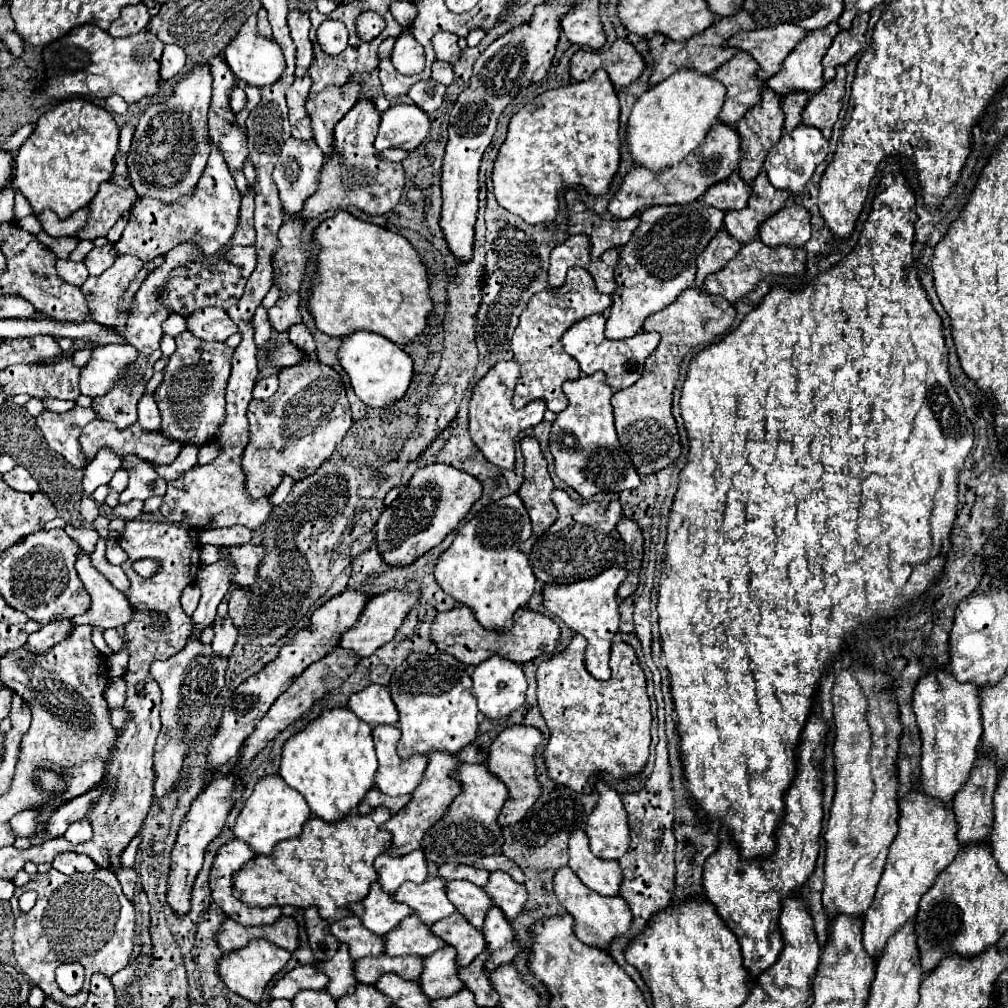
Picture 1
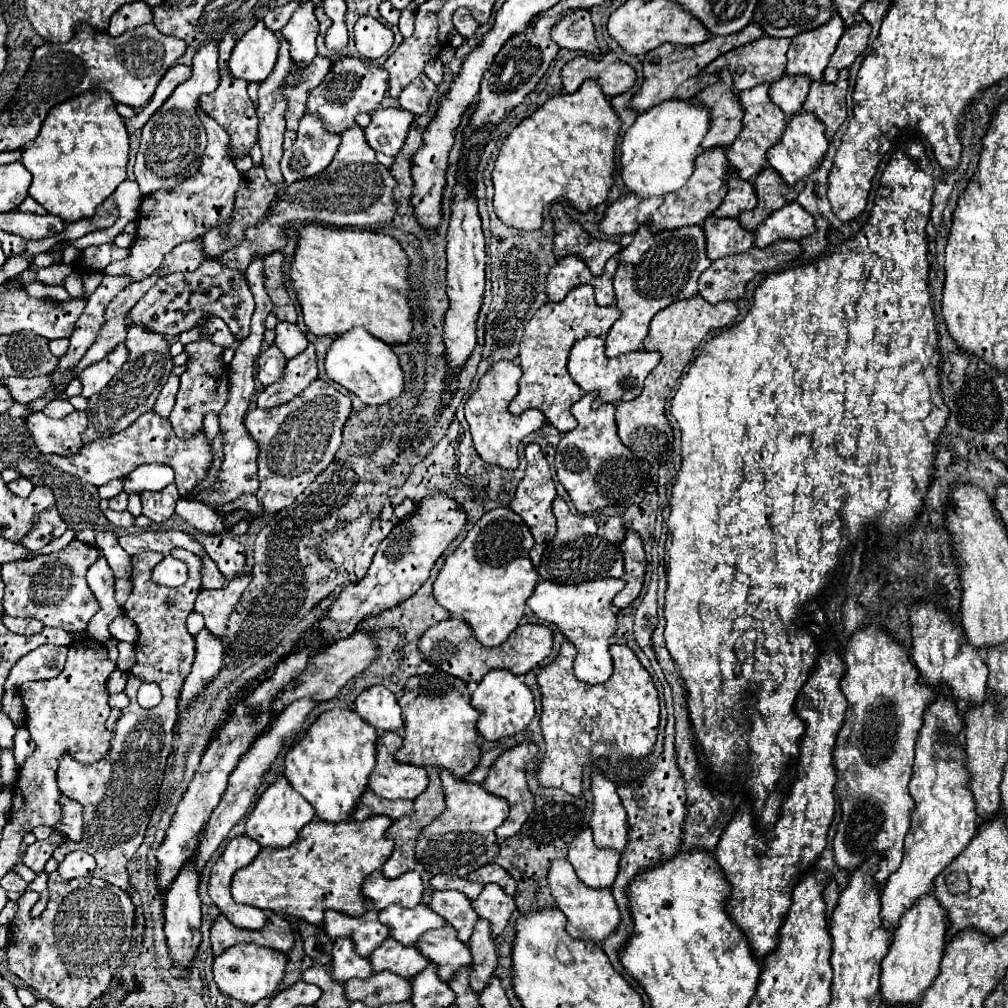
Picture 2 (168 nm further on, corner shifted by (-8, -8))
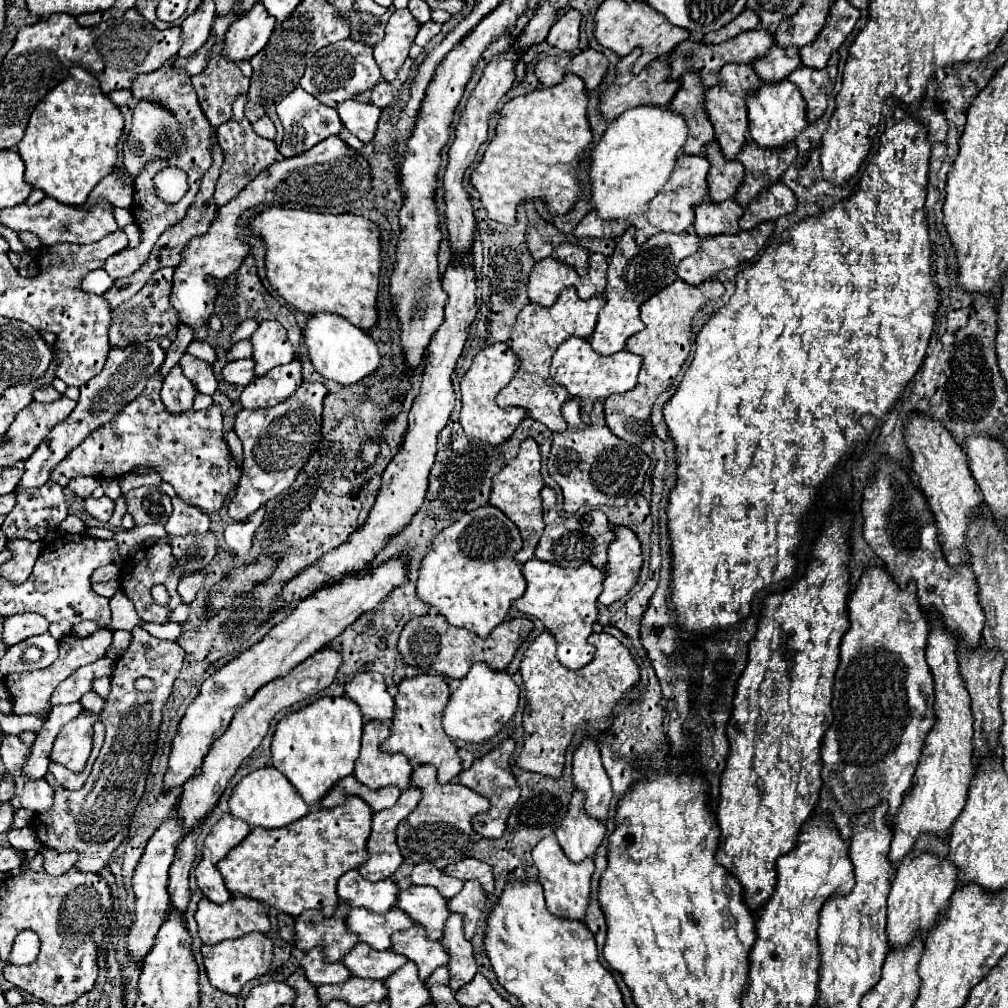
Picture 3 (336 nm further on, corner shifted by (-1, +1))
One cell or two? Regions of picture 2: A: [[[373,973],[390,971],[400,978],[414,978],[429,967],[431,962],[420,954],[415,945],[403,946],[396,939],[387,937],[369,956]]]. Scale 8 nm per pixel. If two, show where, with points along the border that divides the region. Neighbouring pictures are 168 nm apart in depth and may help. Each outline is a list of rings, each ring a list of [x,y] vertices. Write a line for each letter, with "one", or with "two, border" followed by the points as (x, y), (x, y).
A: one

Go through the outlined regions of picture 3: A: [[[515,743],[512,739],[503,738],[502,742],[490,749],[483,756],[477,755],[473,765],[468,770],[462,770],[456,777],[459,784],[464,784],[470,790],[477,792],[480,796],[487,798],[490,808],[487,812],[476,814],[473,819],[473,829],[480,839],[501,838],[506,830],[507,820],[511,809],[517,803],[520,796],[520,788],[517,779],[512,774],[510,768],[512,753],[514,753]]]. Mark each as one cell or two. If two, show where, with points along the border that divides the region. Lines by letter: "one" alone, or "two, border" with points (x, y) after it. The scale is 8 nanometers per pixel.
A: one

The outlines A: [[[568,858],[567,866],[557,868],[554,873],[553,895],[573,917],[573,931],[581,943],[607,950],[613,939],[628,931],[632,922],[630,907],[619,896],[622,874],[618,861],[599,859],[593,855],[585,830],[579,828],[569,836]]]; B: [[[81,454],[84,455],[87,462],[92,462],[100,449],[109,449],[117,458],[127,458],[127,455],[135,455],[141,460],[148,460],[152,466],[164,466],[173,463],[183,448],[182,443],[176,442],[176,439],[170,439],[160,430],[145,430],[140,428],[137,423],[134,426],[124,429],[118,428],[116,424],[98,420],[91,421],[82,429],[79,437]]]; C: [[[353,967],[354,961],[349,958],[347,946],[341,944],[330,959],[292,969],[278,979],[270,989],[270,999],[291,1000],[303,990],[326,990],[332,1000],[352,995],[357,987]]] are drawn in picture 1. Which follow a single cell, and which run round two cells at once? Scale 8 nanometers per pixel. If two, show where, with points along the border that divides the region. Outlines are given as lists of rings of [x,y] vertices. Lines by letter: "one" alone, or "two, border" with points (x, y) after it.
A: two, border (567, 865), (592, 890), (599, 894), (618, 896)
B: one
C: two, border (315, 964), (314, 966), (327, 979), (325, 989)

